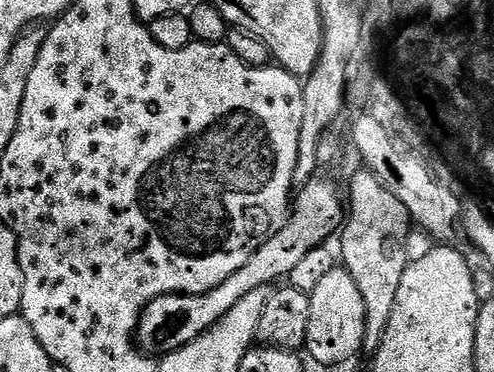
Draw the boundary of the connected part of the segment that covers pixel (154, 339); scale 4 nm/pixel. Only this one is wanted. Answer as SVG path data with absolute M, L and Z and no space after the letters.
M322 179L309 180L297 189L292 207L281 221L282 228L281 224L275 227L263 240L260 250L256 250L256 254L252 254L252 258L248 258L248 262L240 266L236 274L224 278L220 286L200 294L173 292L148 302L148 306L140 314L136 333L138 347L147 354L165 354L176 351L180 346L188 346L188 342L200 338L200 334L204 334L212 325L220 322L220 318L224 318L224 314L228 314L228 310L232 310L232 306L236 306L240 298L252 294L252 290L266 288L269 280L278 280L281 276L282 279L289 277L293 268L311 250L327 243L331 239L329 236L333 232L335 235L343 219L344 200L343 197L342 200L338 197L338 188L332 181Z

